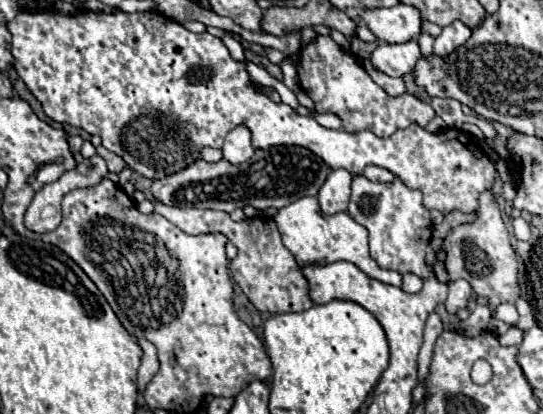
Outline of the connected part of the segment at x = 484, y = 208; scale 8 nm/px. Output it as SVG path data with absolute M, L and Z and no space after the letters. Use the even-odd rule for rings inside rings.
M489 190L479 198L477 218L471 224L459 224L449 230L447 238L437 256L439 274L443 282L465 278L477 296L487 294L491 310L499 302L515 302L519 296L517 288L517 254L511 248L507 228L501 220L501 210Z

